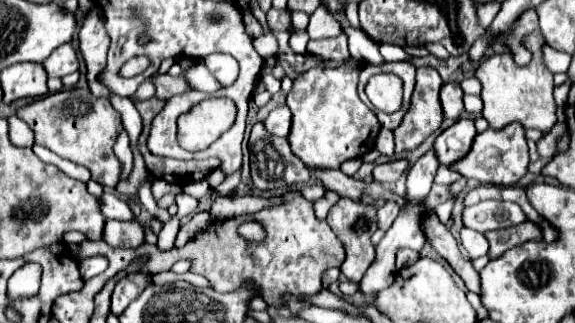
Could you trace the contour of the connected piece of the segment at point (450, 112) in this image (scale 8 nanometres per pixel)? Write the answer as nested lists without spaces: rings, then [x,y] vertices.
[[[448,83],[440,89],[440,103],[442,103],[442,111],[444,117],[448,119],[458,119],[460,113],[464,111],[464,103],[462,103],[462,89],[458,83]]]

